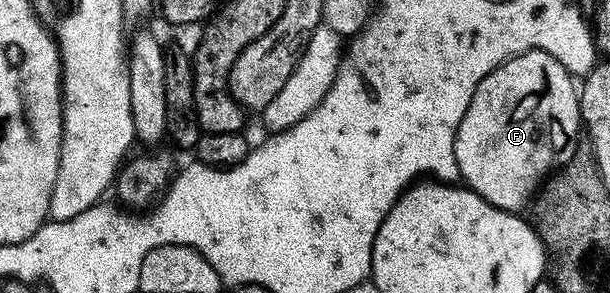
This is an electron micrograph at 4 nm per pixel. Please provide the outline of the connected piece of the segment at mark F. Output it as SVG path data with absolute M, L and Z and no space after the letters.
M532 49L528 53L520 53L516 57L511 57L509 61L503 61L497 69L490 71L490 75L483 77L474 91L474 99L470 99L470 107L466 107L466 115L462 115L462 123L458 123L458 135L454 139L454 155L458 159L458 167L460 168L460 176L463 184L467 188L474 190L482 199L486 199L491 205L499 209L520 211L520 208L524 204L527 206L533 200L537 190L541 188L545 178L553 171L563 167L574 155L576 148L578 148L576 136L579 133L581 136L582 133L580 99L577 82L574 83L572 81L575 81L573 74L568 73L566 67L562 67L562 63L558 63L558 59L554 59L554 55L550 55L541 49Z

